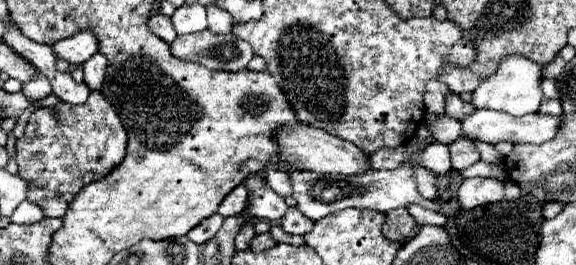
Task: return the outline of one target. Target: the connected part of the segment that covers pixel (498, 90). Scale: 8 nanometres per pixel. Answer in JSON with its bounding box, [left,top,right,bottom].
[472,55,544,115]

